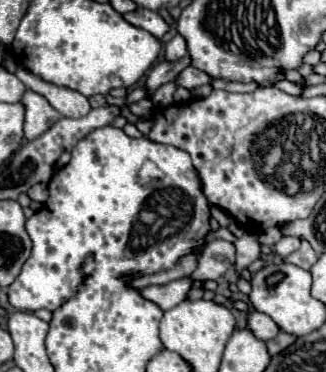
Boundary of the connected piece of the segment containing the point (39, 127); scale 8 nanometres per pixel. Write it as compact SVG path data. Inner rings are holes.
M27 89L21 103L25 105L25 139L37 139L41 133L45 133L55 121L61 119L61 113L55 111L45 97L39 93Z

